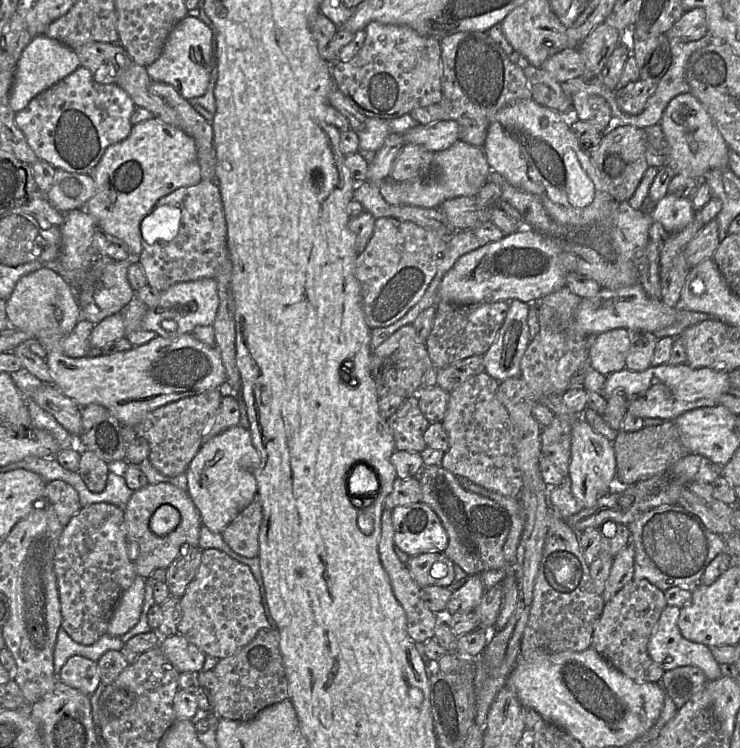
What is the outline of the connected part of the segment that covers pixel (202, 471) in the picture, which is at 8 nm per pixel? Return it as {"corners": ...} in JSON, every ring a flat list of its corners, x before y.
{"corners":[[240,425,204,441,190,462,187,492,198,509,201,521,213,533,222,531,257,496,257,469,260,455,252,443,249,429]]}

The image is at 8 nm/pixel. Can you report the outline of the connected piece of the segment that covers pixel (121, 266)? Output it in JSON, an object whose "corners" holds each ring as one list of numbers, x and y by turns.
{"corners":[[101,254,86,271,86,279,77,289,77,301,80,307,80,320,88,320,94,324,101,322,108,316,119,313,123,307,135,297,127,272,131,260,116,261]]}

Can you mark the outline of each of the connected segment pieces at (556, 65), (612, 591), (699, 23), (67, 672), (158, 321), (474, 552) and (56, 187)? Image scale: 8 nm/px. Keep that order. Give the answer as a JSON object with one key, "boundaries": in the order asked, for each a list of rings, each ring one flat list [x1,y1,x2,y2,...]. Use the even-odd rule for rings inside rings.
{"boundaries":[[[566,49,548,58,540,68,562,83,581,78,585,71,585,64,577,49]],[[629,543,615,557,602,597,609,601,626,584,633,581,634,549]],[[703,8,686,11,666,32,670,43,687,43,702,39,708,34,706,13]],[[78,655,67,660,58,679,87,696,92,695,101,682,97,662]],[[214,278,179,282,160,292,161,297,158,305,149,308,142,319,142,329,154,331,158,336,167,338,170,335,178,337,181,334,191,333,198,325,213,325,219,307,218,286],[164,320,173,320,176,323,176,328,173,331,163,329,162,323]],[[424,465,415,478,421,486,421,502,433,509,447,532,448,545,444,554,468,575,480,575,482,572,498,569,506,571,502,581,503,602,491,633,503,630,515,611,518,599,515,573,503,556,503,546,511,528,509,513,492,499,464,489,456,476,442,466]],[[55,169,54,184,45,196,55,208,66,213,84,209,95,192,96,184,91,175]]]}

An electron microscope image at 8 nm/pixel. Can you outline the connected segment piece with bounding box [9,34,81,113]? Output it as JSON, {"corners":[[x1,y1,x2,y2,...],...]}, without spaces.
{"corners":[[44,34,35,36,25,47,16,64,14,83,10,93,10,107,14,113,25,109,39,94,49,89,81,66,73,49]]}

